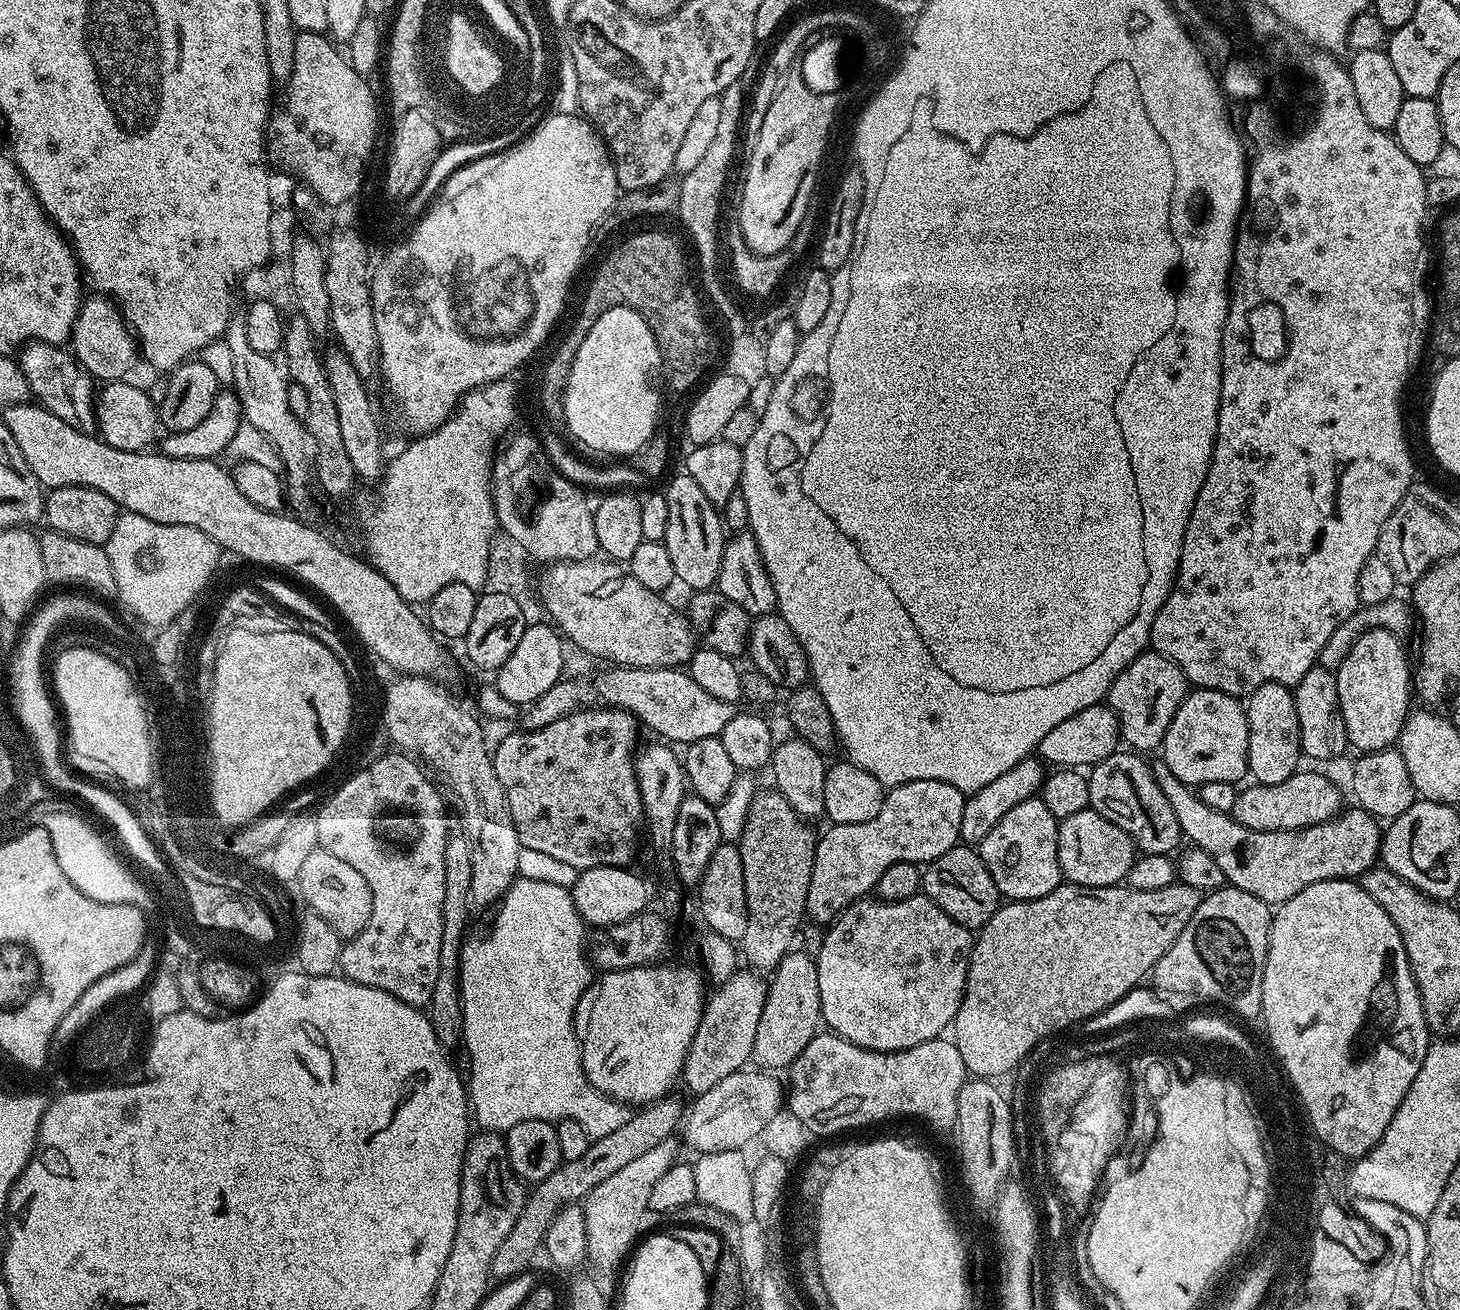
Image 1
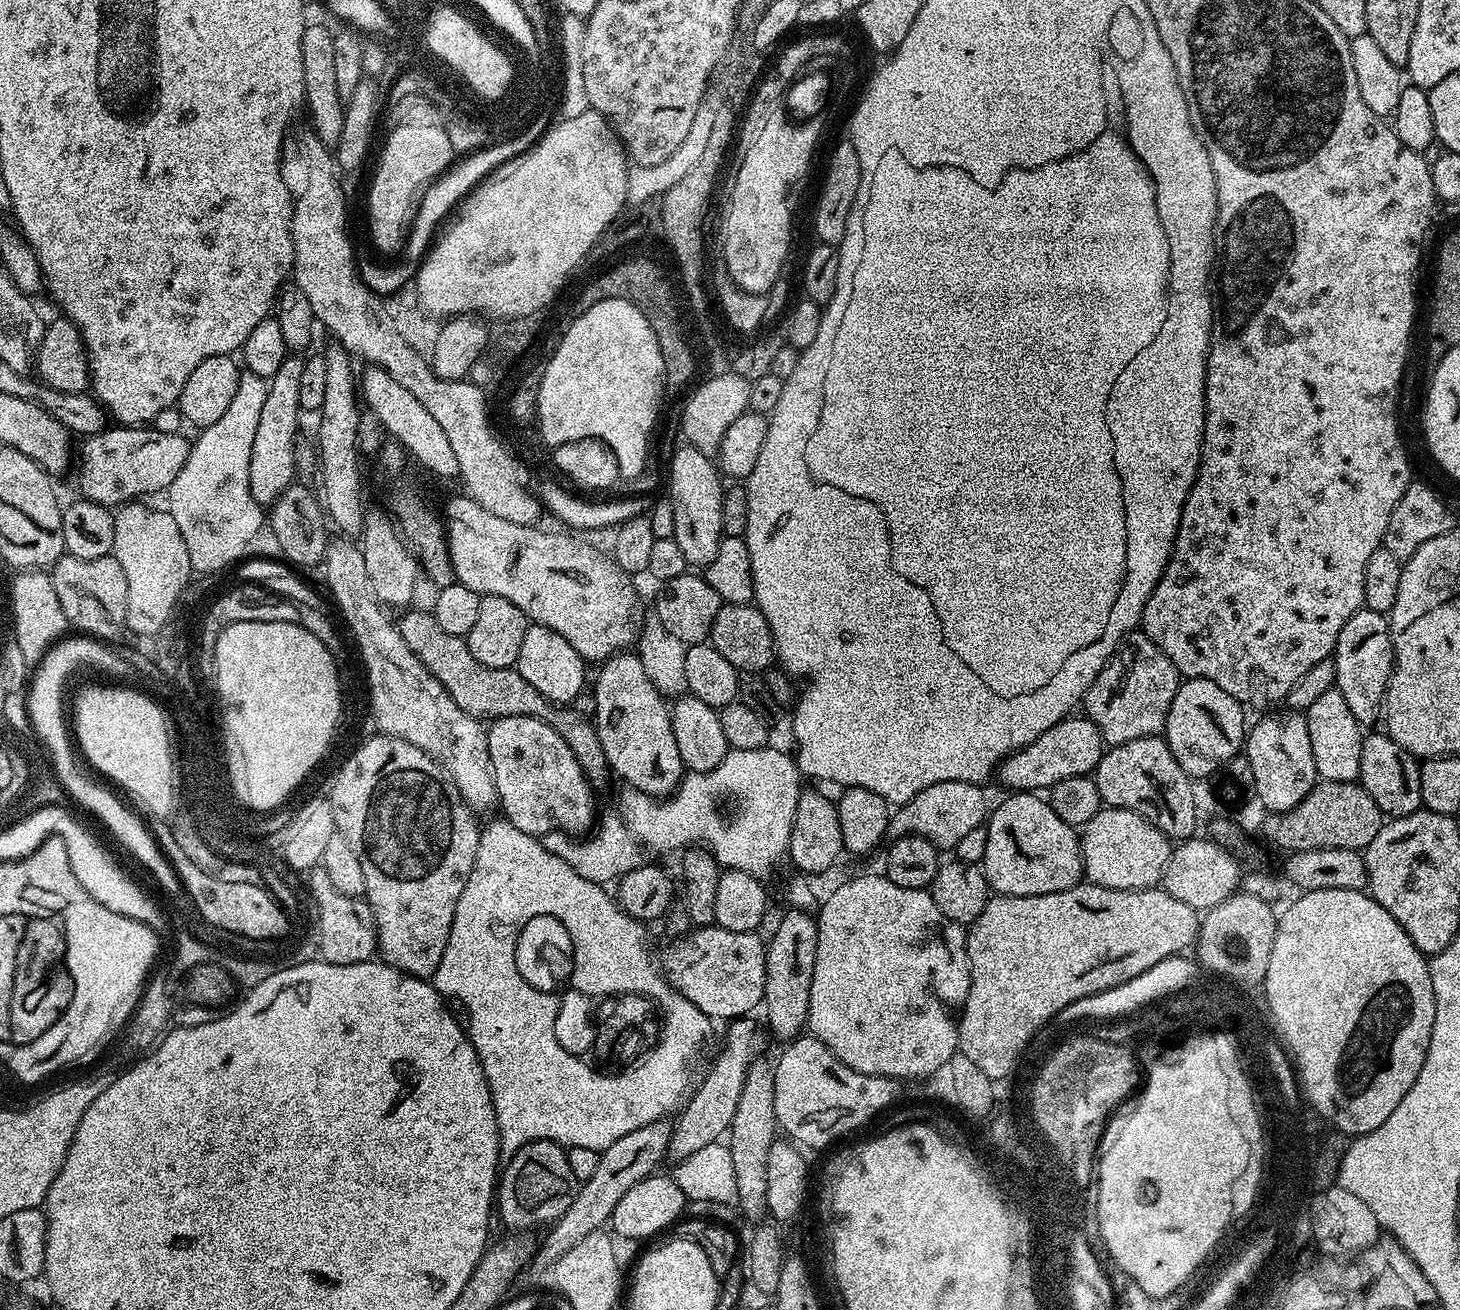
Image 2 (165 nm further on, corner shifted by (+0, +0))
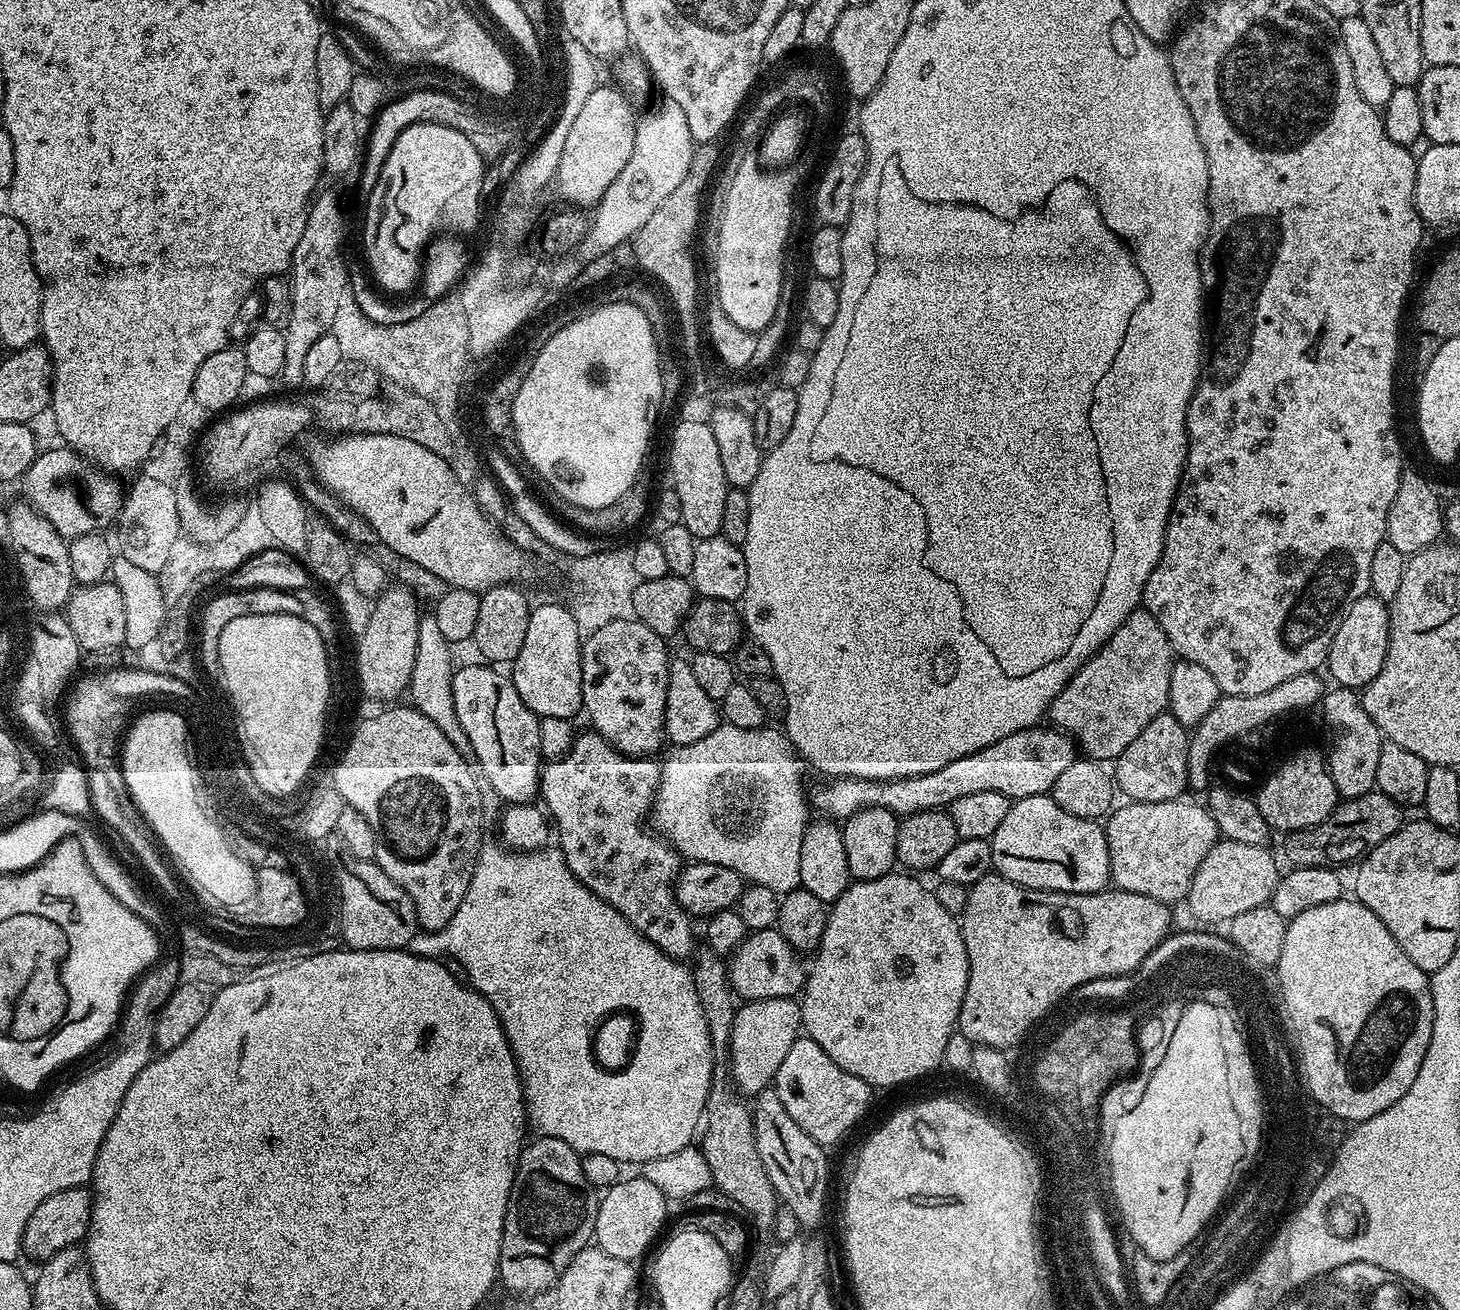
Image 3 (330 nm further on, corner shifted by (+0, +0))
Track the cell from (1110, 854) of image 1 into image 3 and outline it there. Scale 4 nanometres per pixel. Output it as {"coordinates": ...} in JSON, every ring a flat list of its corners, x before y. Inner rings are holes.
{"coordinates":[[1181,798,1170,802,1124,802,1118,808,1107,817,1104,824,1110,850,1111,883,1121,892,1146,894,1146,898,1154,898,1169,906,1175,905,1175,900,1183,901,1188,895,1198,866,1202,866,1202,858,1210,854,1218,839,1216,823,1207,807,1203,803,1191,804,1188,798]]}

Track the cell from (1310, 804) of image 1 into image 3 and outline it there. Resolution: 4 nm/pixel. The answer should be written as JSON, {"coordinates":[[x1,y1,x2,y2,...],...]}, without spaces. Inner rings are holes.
{"coordinates":[[1379,790,1367,792,1353,800,1337,803,1324,821,1313,828,1303,828,1297,832,1289,832,1283,837,1284,856,1289,860,1292,868,1330,868,1359,861,1367,856,1374,846,1378,846,1390,834,1400,829,1402,823,1402,809,1399,804]]}

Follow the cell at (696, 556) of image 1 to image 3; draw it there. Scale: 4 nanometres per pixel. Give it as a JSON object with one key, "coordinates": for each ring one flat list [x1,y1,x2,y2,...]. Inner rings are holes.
{"coordinates":[[683,418,677,421,676,429,672,432,672,441,668,444,668,468,672,471,671,487,676,489,678,498,682,501,680,523,684,524,686,530,690,530,690,534,694,534,697,540,719,536,722,526,722,510,730,485,726,474,722,474,722,458,718,454,718,441,714,439,714,430,711,423,690,422]]}

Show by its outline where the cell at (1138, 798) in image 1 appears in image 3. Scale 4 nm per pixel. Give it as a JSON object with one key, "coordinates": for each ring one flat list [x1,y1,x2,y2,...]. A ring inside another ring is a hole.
{"coordinates":[[1165,710,1122,754,1114,761,1115,787,1125,792,1129,801,1142,802,1170,802,1179,800,1189,791,1188,787,1188,738,1189,729,1172,716,1171,711]]}

